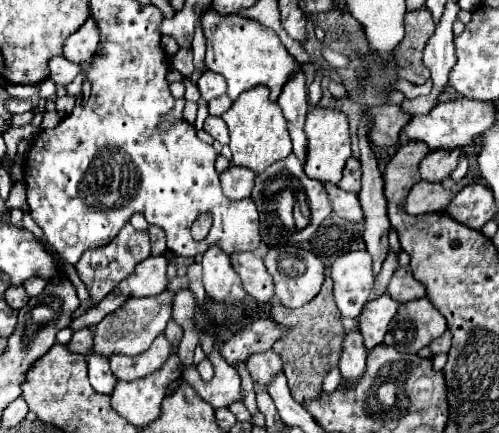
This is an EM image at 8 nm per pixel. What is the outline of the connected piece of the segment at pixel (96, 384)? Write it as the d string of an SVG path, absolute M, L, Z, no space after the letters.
M90 354L88 356L88 372L90 372L90 384L96 392L108 394L108 396L110 396L110 392L114 392L114 386L118 380L112 376L110 364L106 358Z

